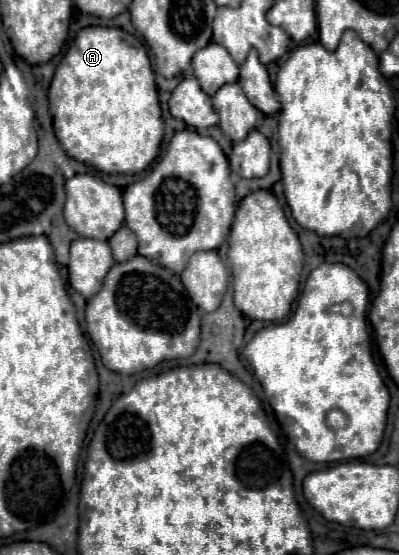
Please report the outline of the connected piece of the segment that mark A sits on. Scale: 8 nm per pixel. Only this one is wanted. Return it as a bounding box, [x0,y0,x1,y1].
[48,27,164,174]

